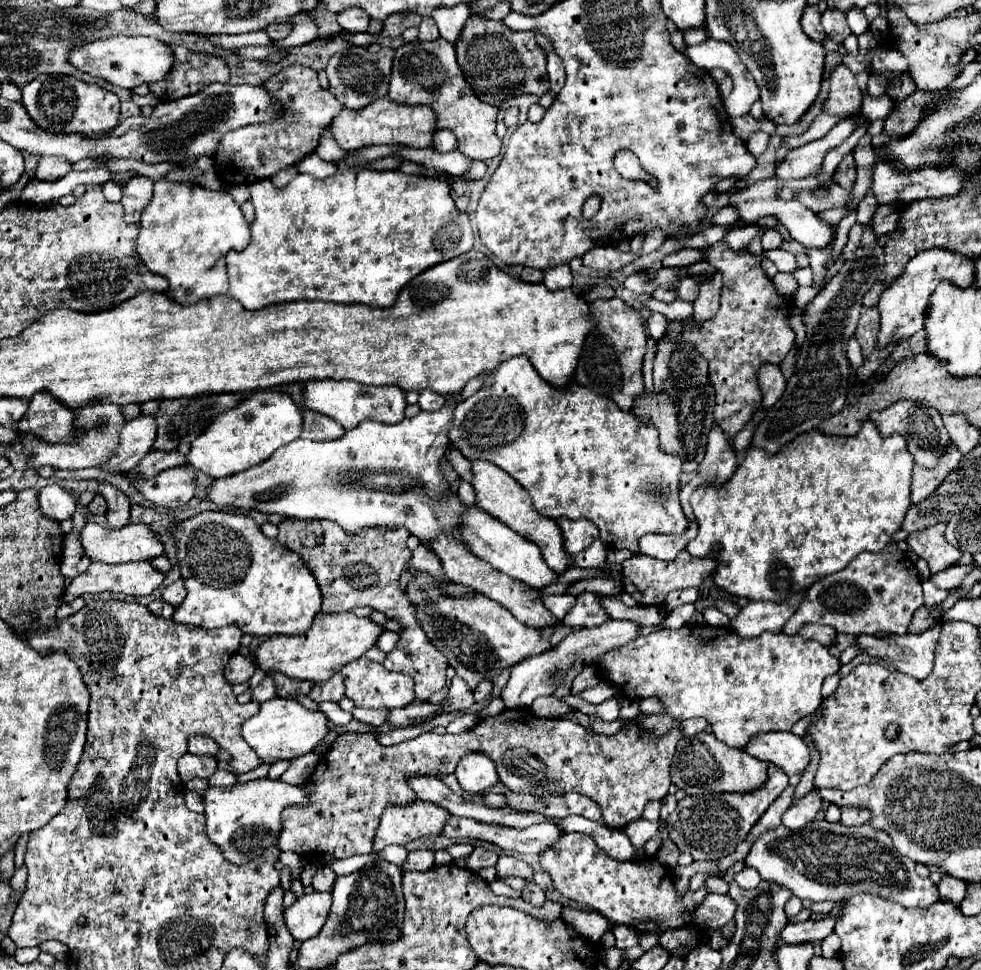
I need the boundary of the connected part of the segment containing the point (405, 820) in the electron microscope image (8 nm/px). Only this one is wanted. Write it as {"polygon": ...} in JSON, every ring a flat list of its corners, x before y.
{"polygon":[[414,801,400,807,392,805,380,817,372,851,378,855,386,845,406,845,424,835,442,833,448,815,444,807,428,801]]}

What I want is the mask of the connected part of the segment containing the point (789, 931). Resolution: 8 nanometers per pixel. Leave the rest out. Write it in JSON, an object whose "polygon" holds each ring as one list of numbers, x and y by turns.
{"polygon":[[824,917,820,921,804,921,804,923,788,923,784,925,784,929,778,933,778,937,782,939,782,943,806,943,806,941,822,941,824,937,828,937,834,931,834,925,838,917]]}

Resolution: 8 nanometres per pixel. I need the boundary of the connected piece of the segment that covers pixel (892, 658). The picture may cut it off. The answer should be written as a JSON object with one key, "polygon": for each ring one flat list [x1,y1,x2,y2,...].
{"polygon":[[934,625,918,635,888,635,884,639,878,639,876,635,860,635,858,645,864,653,894,663,900,673,914,679,924,679,934,667,934,647,938,633,940,625]]}

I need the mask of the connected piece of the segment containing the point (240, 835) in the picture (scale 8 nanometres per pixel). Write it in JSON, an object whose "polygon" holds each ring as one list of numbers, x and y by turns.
{"polygon":[[266,777,248,783,236,783,232,787,210,787,204,791,204,805,210,841,222,849,230,863,244,865,252,861,252,857,258,857,268,847,276,845,282,829,282,811,290,805,308,805,308,793,304,787]]}

